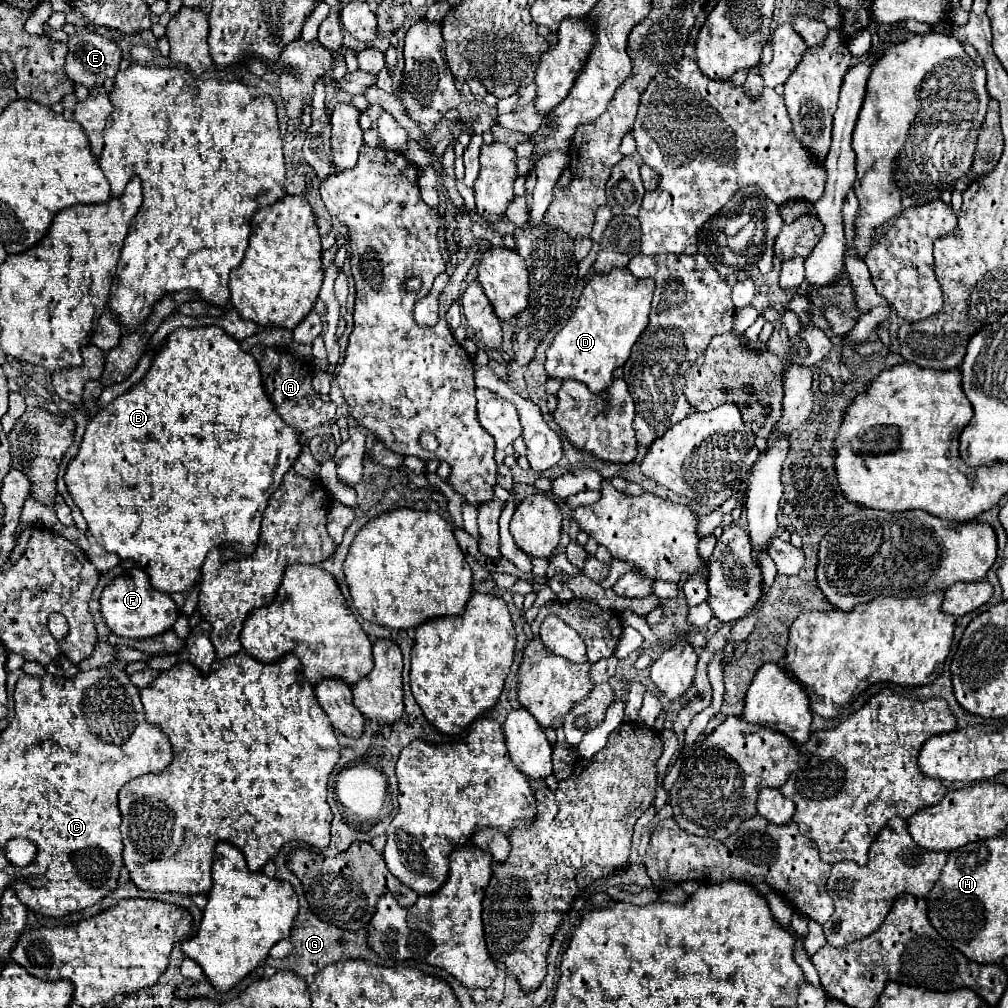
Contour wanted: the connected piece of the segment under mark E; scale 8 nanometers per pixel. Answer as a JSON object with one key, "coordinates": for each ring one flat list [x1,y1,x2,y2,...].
{"coordinates":[[82,31,68,39,66,75,88,89,100,89,104,79,114,79,122,59,120,47,98,33]]}

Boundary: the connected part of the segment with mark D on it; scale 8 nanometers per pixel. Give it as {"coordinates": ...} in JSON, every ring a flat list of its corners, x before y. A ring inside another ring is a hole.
{"coordinates":[[614,269,608,275,594,273,580,295,576,311,546,349,548,375,582,381,594,393,608,389,614,369,626,363,632,345,648,325,654,287,652,279,638,279,630,269]]}

